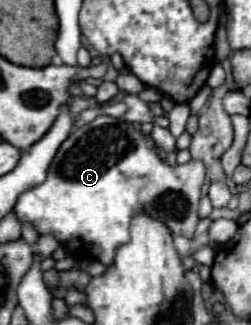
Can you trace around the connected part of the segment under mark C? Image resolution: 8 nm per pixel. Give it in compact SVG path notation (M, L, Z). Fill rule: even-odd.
M102 114L94 122L74 130L62 142L48 168L46 180L20 194L16 202L16 214L20 220L32 222L40 234L54 232L70 254L86 260L98 260L104 266L112 266L116 250L130 240L128 228L132 214L138 208L144 210L148 216L164 222L174 236L194 236L196 224L200 222L198 204L202 184L204 164L200 160L170 166L156 154L156 144L150 134L144 134L140 128L134 128L134 124L126 122L124 118L112 118Z

